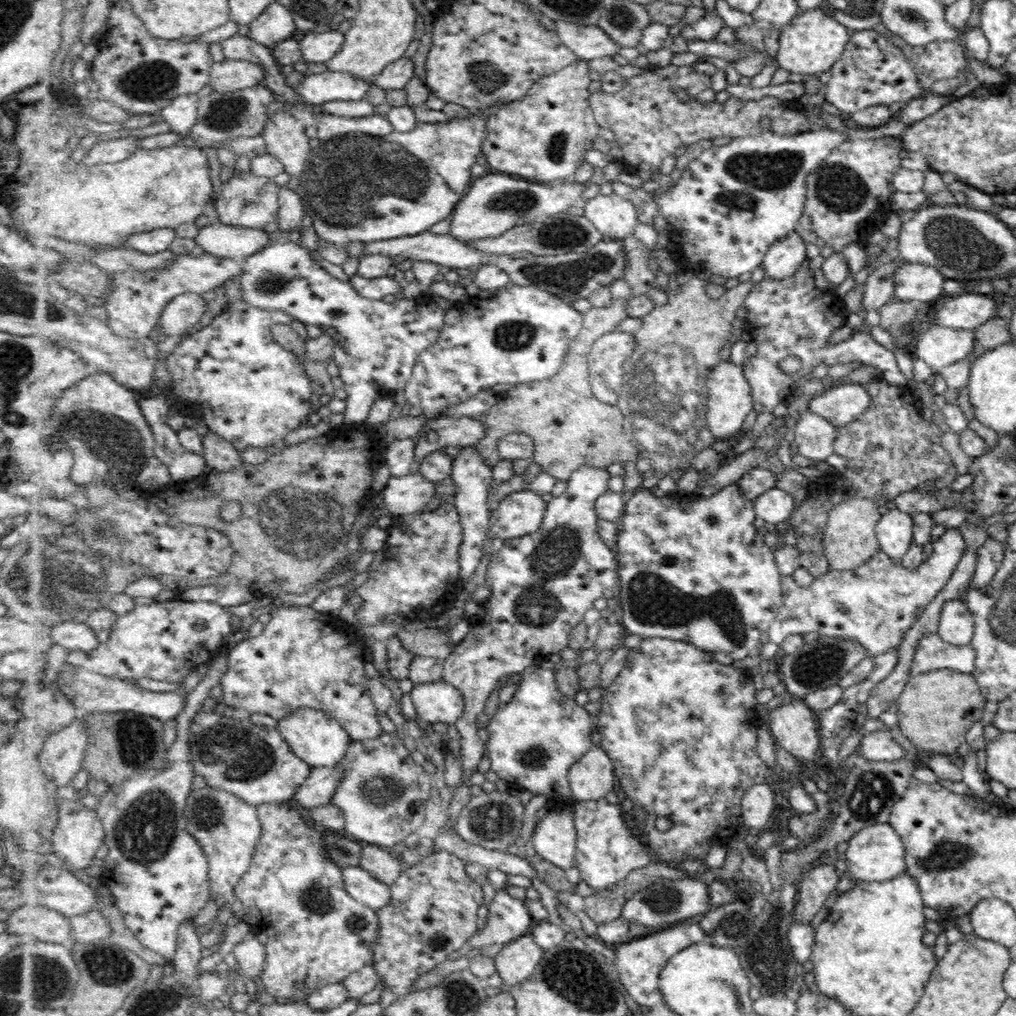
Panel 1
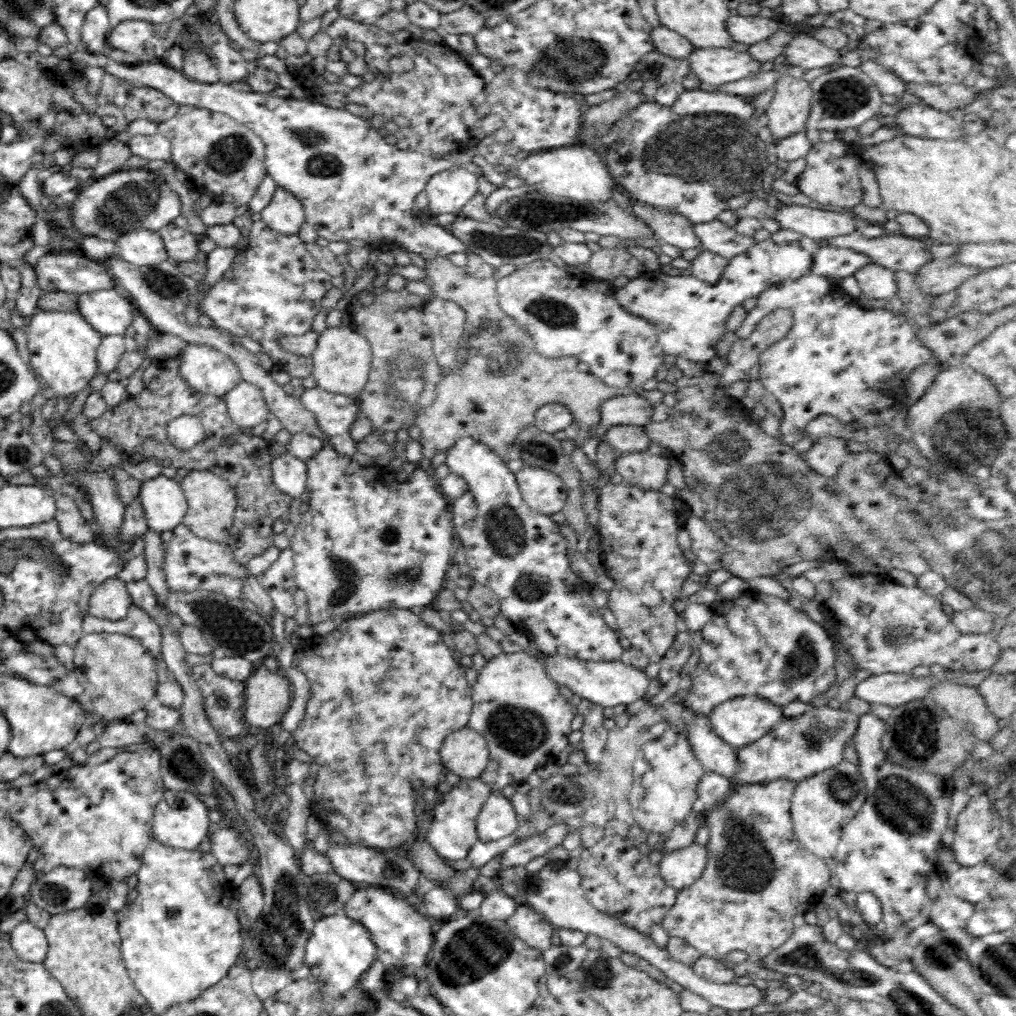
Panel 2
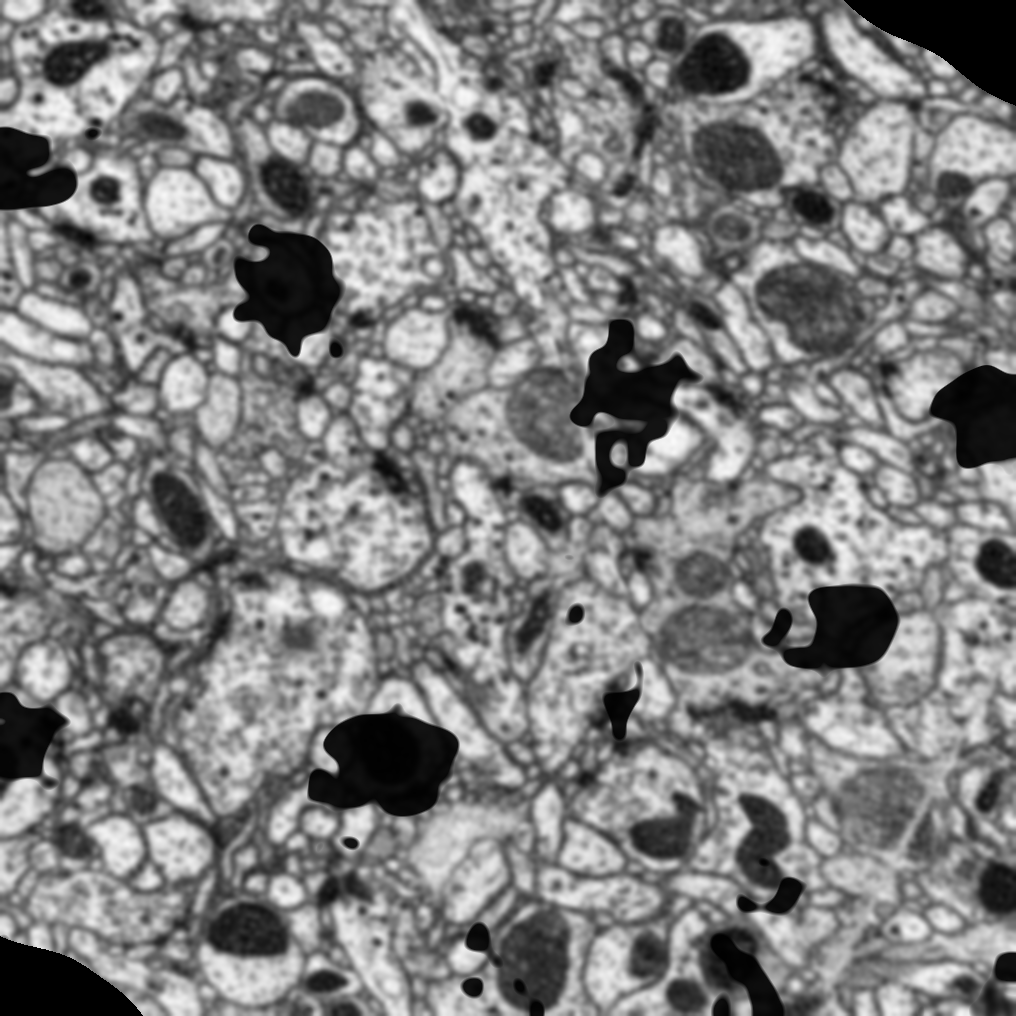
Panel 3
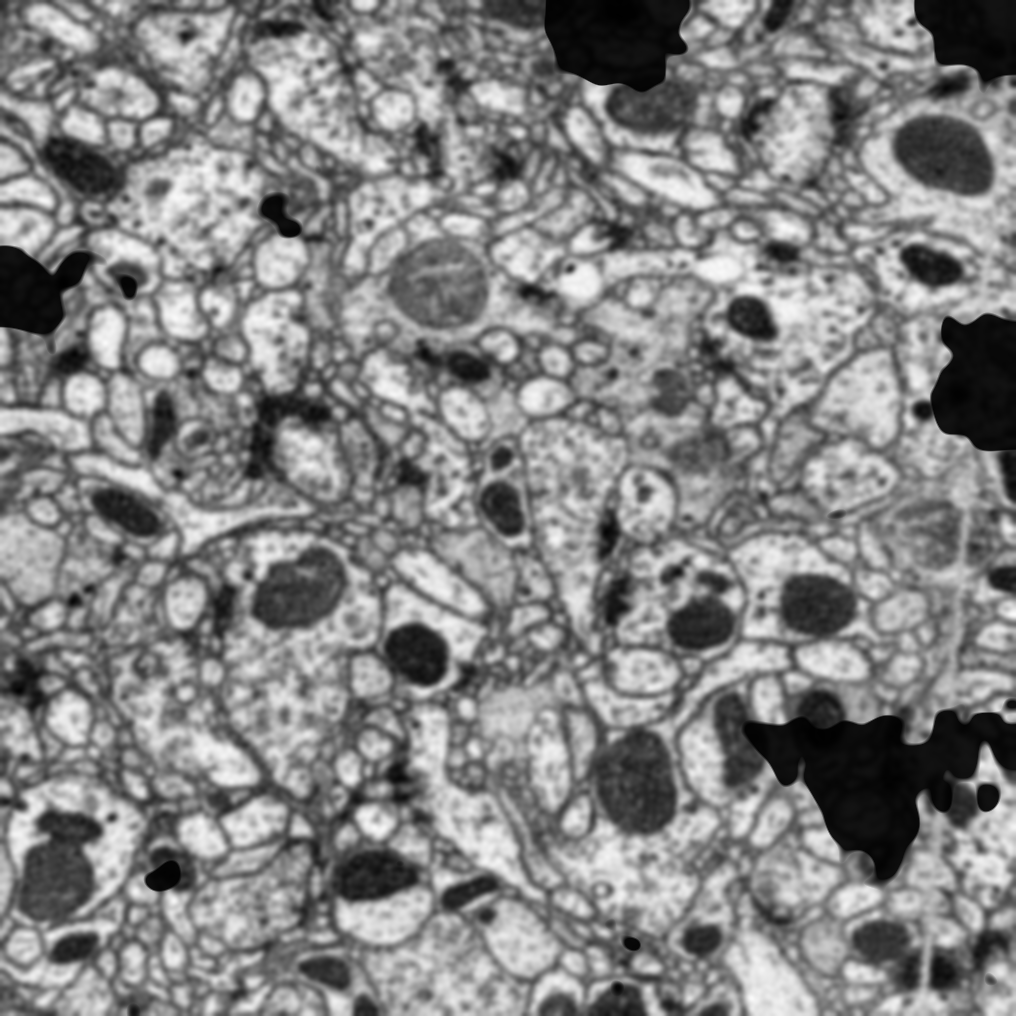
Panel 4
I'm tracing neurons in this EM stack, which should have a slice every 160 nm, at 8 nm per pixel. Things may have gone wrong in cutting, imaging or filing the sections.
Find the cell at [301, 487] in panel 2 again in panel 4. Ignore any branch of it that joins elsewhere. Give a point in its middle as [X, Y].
[226, 380]

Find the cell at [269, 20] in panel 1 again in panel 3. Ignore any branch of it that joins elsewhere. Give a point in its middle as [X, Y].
[988, 200]

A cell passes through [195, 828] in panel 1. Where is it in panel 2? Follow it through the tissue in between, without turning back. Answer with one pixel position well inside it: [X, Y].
[823, 806]

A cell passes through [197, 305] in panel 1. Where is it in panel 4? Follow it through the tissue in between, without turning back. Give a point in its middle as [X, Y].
[787, 229]

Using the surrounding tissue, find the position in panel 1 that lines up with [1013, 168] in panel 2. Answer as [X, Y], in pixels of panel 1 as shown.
[62, 181]

